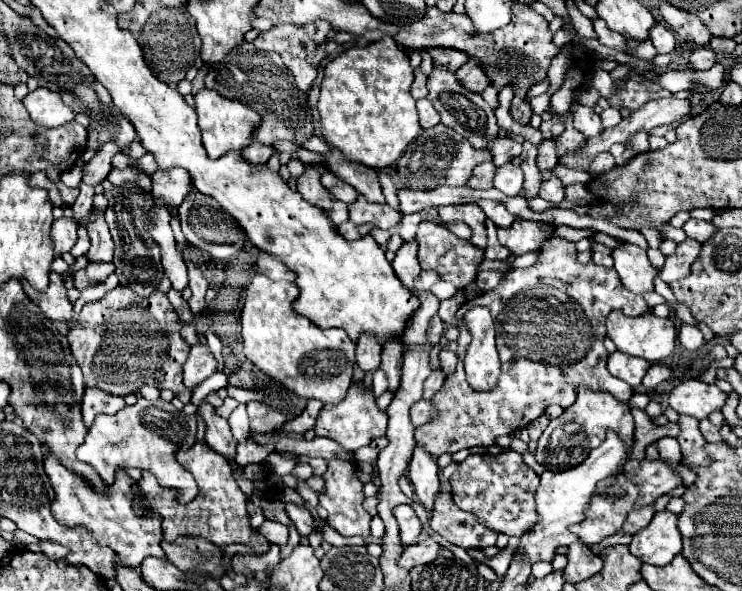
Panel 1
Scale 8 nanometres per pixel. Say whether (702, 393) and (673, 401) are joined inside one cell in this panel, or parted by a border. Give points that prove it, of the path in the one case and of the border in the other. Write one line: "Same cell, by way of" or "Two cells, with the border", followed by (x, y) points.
Same cell, by way of (683, 400)

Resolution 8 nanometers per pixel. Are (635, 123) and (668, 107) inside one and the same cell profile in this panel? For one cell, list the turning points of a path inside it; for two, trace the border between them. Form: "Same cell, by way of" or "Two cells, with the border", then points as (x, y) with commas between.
Same cell, by way of (651, 111)

